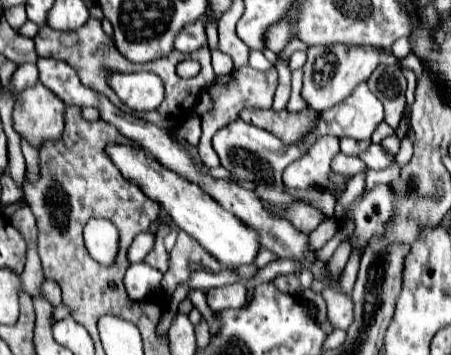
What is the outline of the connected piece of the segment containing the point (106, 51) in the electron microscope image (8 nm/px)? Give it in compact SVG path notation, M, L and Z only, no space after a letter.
M93 17L75 31L55 31L51 27L41 27L39 33L33 37L33 41L35 41L35 49L37 49L39 57L53 57L53 59L61 59L61 61L69 63L77 71L77 75L85 87L89 87L97 93L103 93L103 95L115 97L113 89L107 83L109 75L105 75L105 71L125 71L125 73L133 71L131 69L133 63L129 63L125 57L119 55L113 41L103 33L101 21L97 21Z

